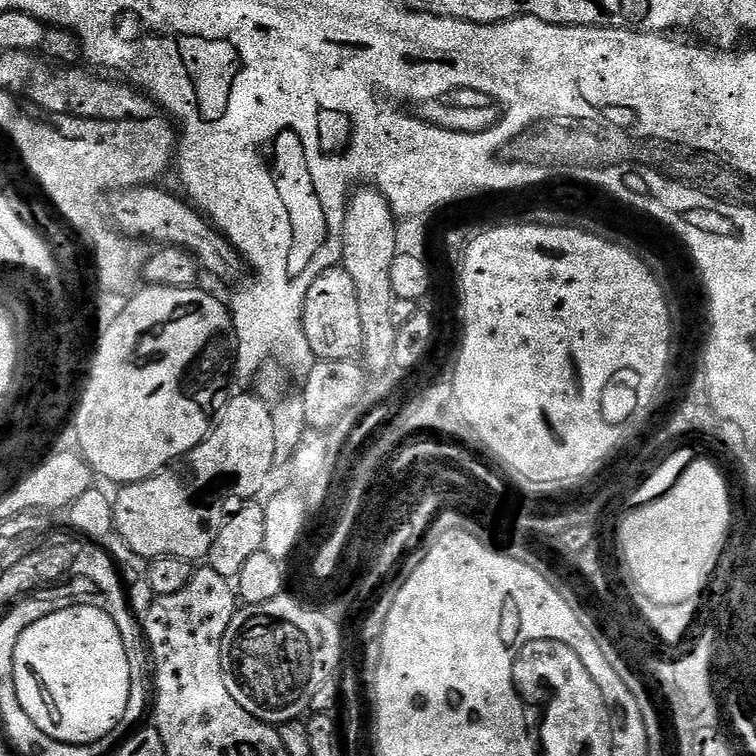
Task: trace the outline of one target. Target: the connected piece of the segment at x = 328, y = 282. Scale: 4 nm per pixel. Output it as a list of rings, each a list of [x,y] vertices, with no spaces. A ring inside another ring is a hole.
[[[343,266],[327,268],[321,276],[312,280],[312,285],[304,295],[302,319],[306,342],[317,361],[356,362],[361,359],[364,350],[361,311],[358,310],[354,282]]]

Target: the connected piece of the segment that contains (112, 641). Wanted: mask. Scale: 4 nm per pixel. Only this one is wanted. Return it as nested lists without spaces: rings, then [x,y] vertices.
[[[75,604],[34,622],[34,626],[26,626],[18,646],[14,646],[10,684],[16,689],[22,710],[30,714],[30,722],[42,734],[67,744],[96,744],[111,737],[126,714],[126,702],[130,702],[130,662],[126,662],[126,646],[114,618],[94,606]]]

